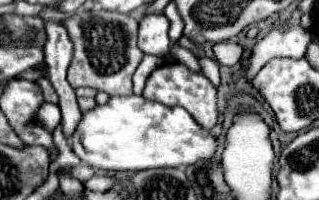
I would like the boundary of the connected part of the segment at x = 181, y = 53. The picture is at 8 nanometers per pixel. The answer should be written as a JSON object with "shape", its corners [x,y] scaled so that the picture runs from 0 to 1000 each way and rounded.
{"shape":[[[545,220],[545,230],[533,240],[533,270],[539,270],[539,280],[552,280],[552,290],[558,290],[558,310],[583,320],[583,330],[589,330],[589,350],[602,350],[602,360],[633,360],[633,340],[627,340],[627,320],[621,320],[614,280],[608,280],[602,260],[589,260],[583,240],[571,240],[571,230]]]}

